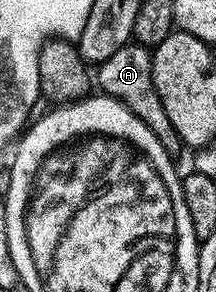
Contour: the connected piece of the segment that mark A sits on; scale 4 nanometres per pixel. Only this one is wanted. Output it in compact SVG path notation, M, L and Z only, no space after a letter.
M131 42L125 44L120 50L116 50L116 54L112 54L112 58L108 58L103 64L97 65L96 68L96 84L98 84L103 93L112 98L116 98L118 102L127 110L127 113L133 119L142 121L142 127L150 131L151 137L164 150L168 150L171 154L178 154L183 151L184 145L180 137L176 134L176 130L172 126L172 122L168 122L168 114L164 114L164 102L160 102L160 94L156 94L156 86L152 82L152 52L145 44Z

